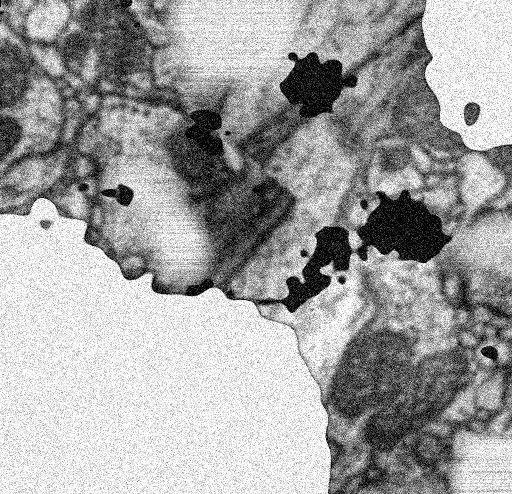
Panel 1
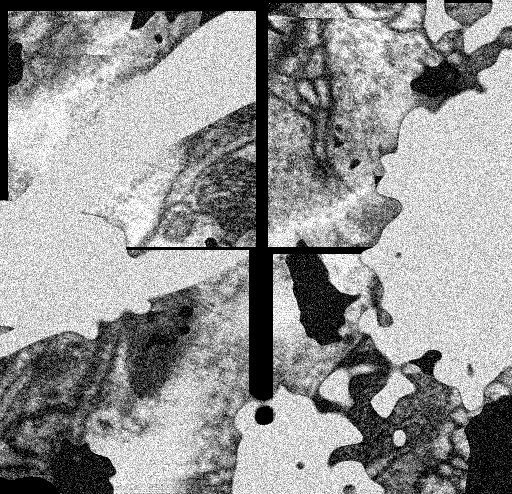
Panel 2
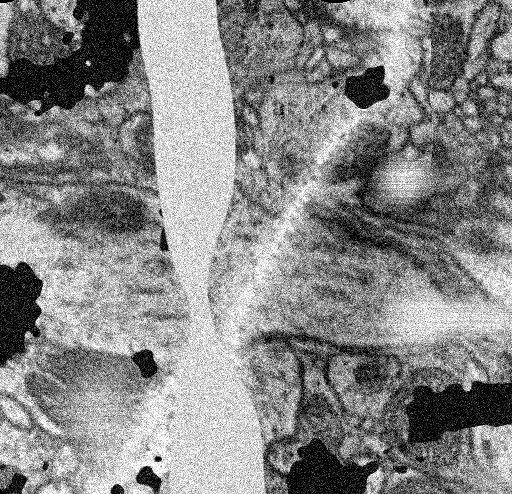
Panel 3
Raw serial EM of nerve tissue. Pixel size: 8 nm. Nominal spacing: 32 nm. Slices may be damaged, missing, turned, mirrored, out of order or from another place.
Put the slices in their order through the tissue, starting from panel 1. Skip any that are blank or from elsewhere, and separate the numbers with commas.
1, 3, 2

